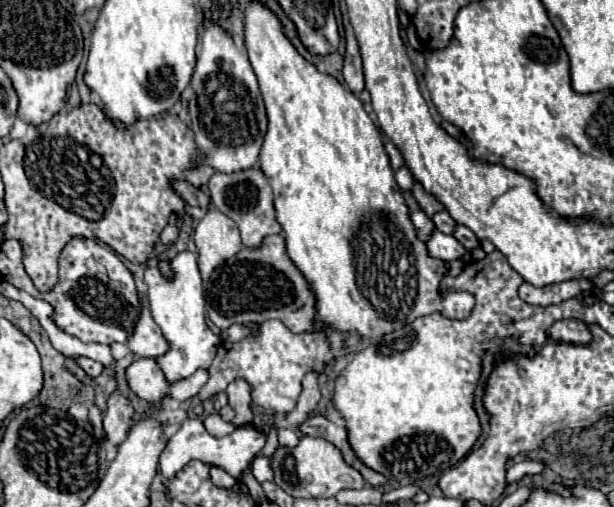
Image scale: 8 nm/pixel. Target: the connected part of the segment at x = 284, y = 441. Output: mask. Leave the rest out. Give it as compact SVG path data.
M280 429L280 435L278 435L278 443L282 449L294 449L296 443L300 441L300 437L296 433L292 433L290 429Z

